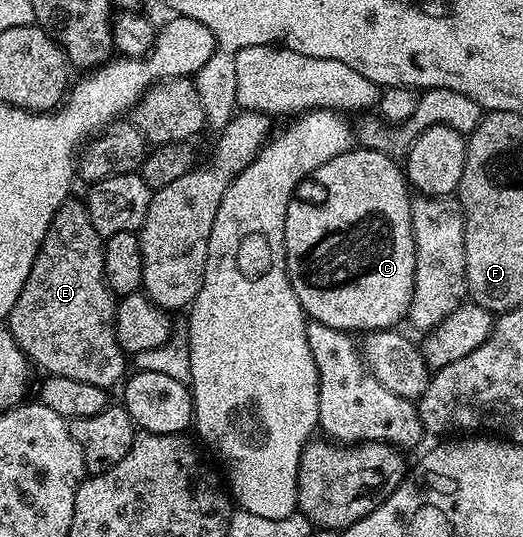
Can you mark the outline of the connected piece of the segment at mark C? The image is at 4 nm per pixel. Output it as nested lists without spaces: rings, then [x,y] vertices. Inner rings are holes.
[[[351,148],[334,158],[326,158],[323,166],[315,172],[314,178],[326,189],[326,199],[317,206],[314,202],[295,200],[288,204],[288,216],[284,220],[284,244],[286,245],[286,271],[290,277],[292,288],[300,300],[303,310],[313,321],[324,324],[328,328],[336,328],[347,332],[364,330],[363,332],[388,330],[397,327],[397,322],[410,313],[410,301],[414,292],[416,276],[416,244],[412,232],[412,216],[410,215],[411,187],[406,181],[403,167],[389,154],[381,154],[378,150]]]

